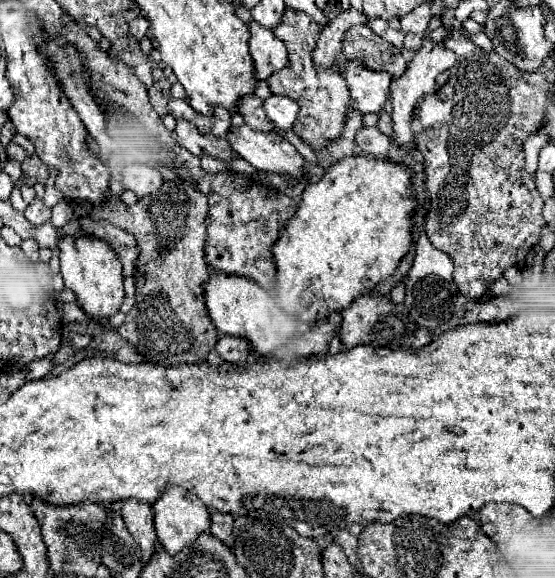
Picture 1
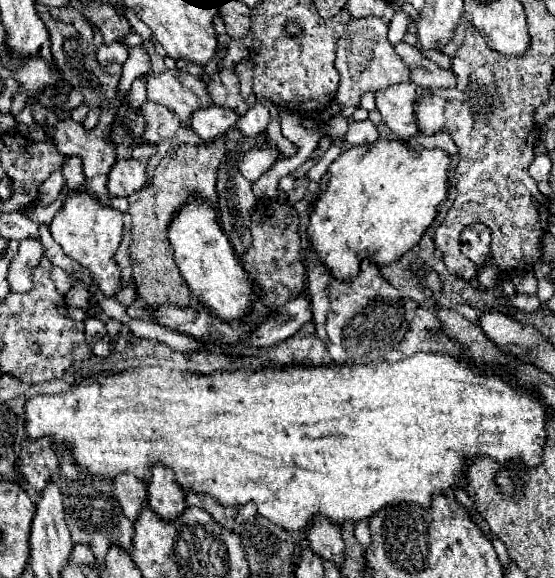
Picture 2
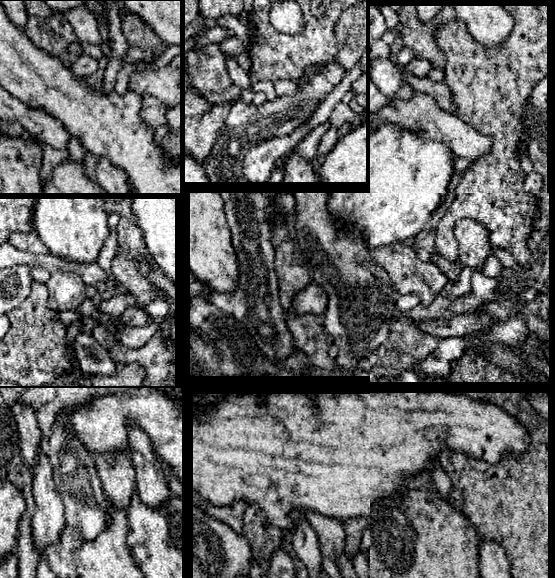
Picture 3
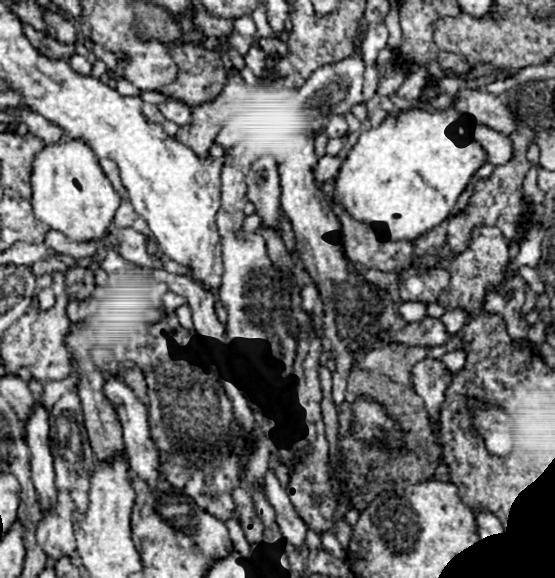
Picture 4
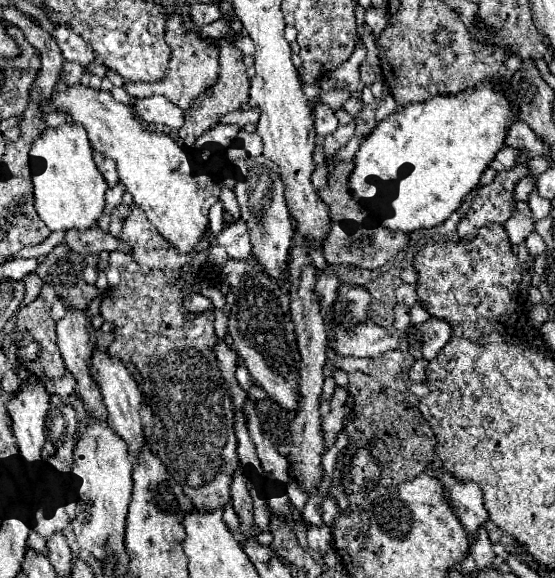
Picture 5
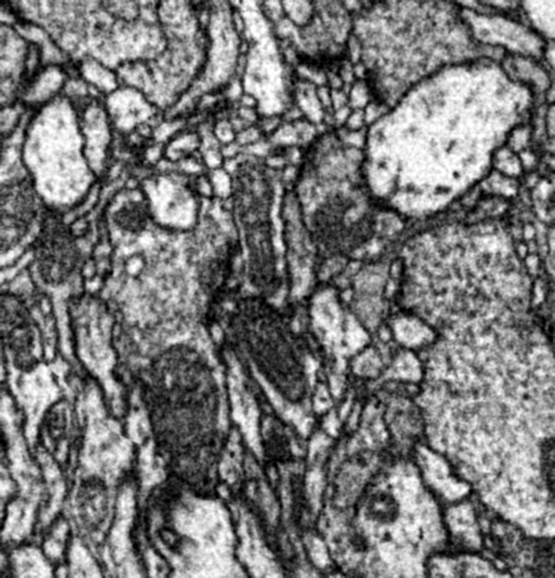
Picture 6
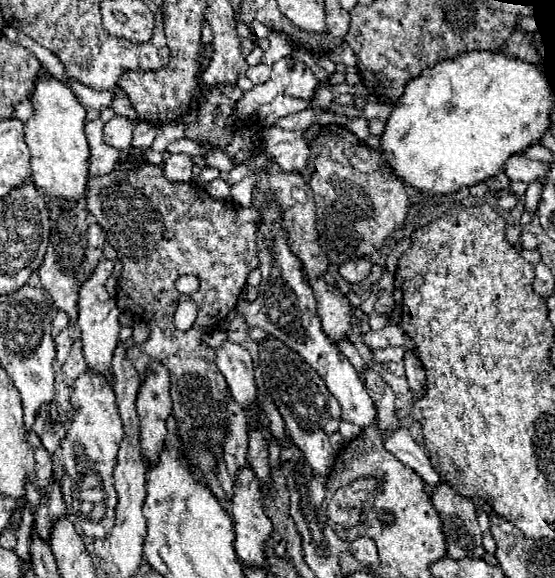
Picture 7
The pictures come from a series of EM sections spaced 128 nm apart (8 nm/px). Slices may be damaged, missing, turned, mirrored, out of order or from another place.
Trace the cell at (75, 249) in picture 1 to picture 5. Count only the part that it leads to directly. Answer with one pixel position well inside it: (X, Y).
(70, 194)

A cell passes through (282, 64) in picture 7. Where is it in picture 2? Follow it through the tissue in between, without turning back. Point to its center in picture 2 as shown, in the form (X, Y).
(360, 133)

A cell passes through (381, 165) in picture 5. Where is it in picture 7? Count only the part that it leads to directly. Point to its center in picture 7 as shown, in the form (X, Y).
(457, 123)

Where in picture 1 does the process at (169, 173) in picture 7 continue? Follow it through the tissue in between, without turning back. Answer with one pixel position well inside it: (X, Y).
(281, 112)

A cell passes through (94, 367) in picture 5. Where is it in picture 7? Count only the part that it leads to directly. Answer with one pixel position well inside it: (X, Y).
(98, 317)

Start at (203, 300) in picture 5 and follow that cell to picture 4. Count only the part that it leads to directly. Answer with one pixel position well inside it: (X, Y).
(171, 301)

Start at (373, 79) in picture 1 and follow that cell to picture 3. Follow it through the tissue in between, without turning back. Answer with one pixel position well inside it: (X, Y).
(420, 114)

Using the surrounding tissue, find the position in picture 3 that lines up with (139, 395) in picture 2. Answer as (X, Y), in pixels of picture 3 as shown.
(135, 398)

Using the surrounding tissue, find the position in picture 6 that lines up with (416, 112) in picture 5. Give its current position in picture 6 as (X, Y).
(410, 107)

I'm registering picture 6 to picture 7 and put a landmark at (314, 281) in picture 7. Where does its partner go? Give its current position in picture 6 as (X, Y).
(303, 267)

